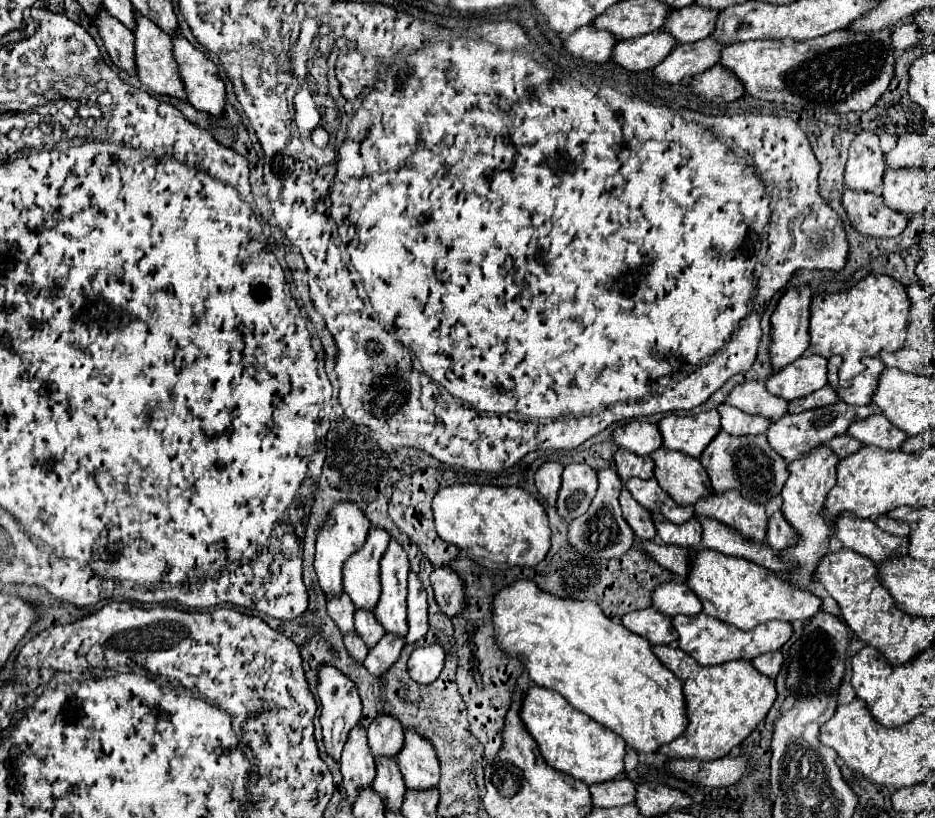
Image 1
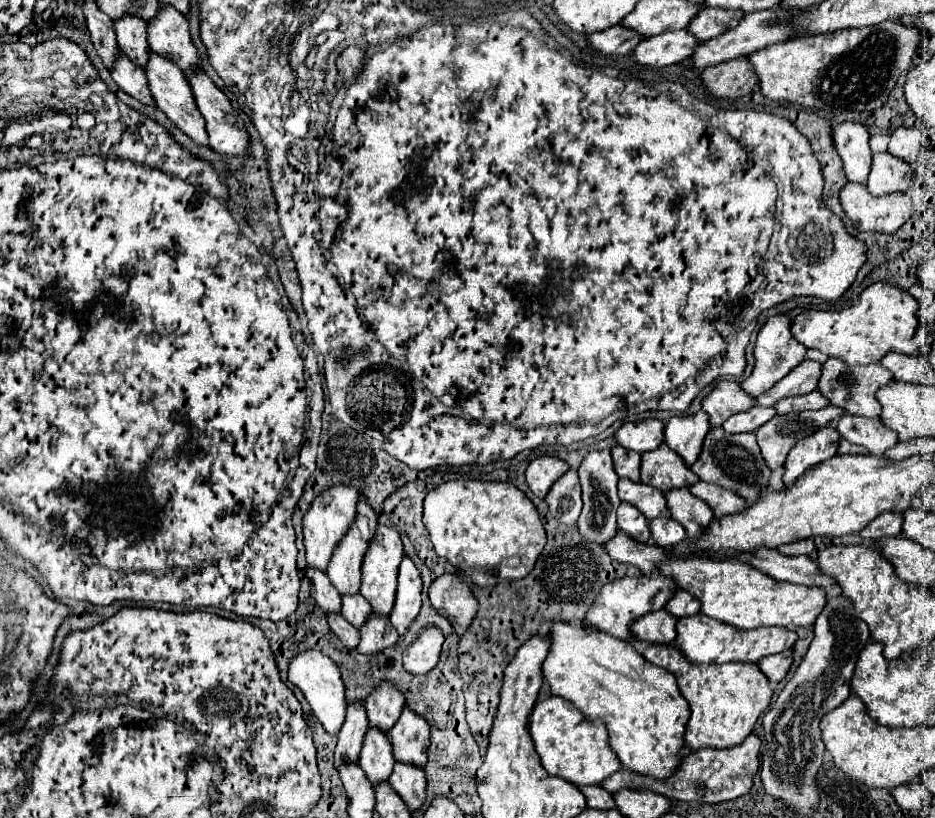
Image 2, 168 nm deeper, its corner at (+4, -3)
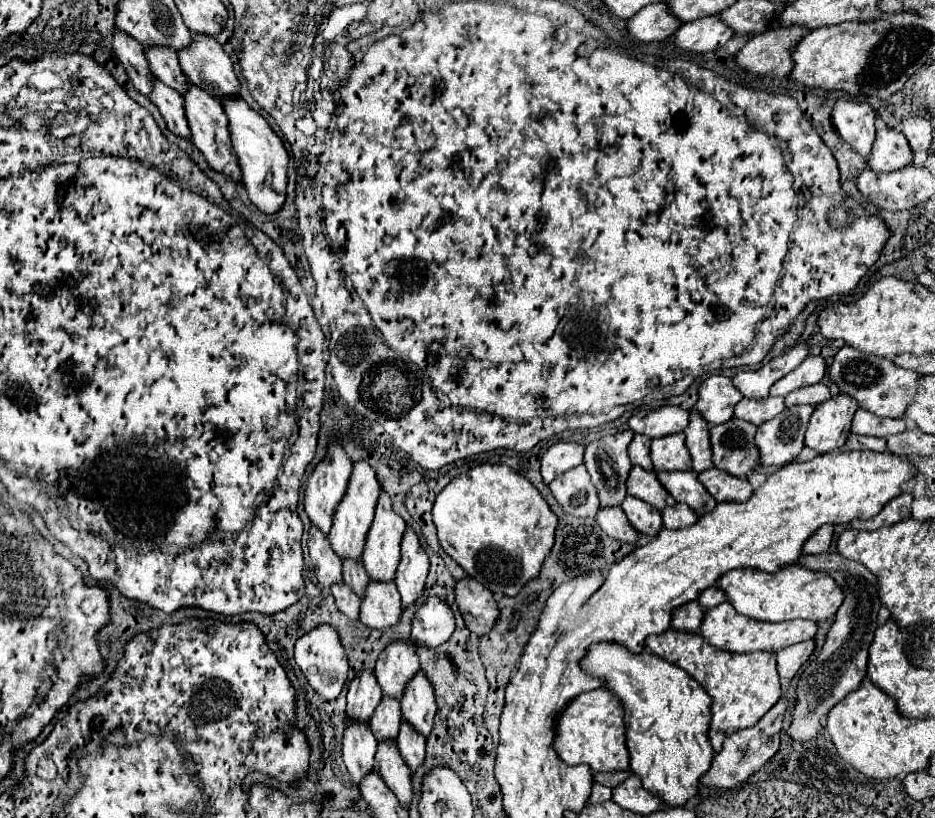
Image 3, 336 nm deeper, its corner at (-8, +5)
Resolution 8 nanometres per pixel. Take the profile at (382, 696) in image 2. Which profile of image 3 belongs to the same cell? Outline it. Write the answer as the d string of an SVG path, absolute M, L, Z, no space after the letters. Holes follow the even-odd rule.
M396 640L378 656L374 674L382 692L392 698L400 698L406 682L420 670L414 640Z

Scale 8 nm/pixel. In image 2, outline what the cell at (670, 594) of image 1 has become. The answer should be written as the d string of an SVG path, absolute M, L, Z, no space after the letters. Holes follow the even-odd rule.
M676 590L674 596L668 600L668 604L664 606L664 610L670 612L672 616L676 616L676 618L692 616L700 610L700 602L692 594L688 594L684 590Z

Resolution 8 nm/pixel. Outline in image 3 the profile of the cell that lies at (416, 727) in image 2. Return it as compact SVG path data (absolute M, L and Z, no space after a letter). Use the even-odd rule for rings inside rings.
M422 670L418 672L418 676L414 676L414 680L410 680L410 684L406 684L406 692L402 694L400 704L404 720L412 724L412 728L422 736L428 736L434 726L436 698L432 684Z

